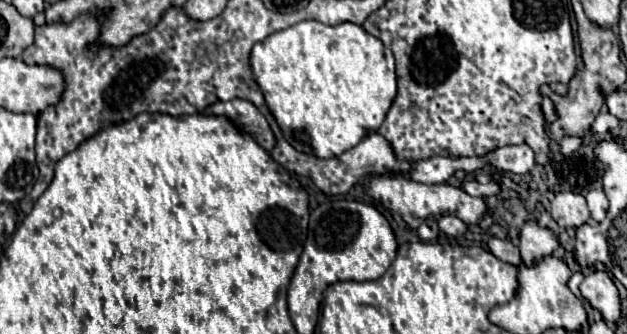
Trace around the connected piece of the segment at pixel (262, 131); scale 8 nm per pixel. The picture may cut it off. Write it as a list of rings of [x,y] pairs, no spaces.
[[[235,98],[235,100],[229,100],[229,102],[217,102],[211,108],[207,108],[205,114],[221,114],[221,116],[227,116],[239,128],[251,132],[253,138],[267,152],[271,152],[275,148],[275,136],[273,136],[273,130],[269,128],[269,122],[259,112],[259,108],[255,108],[255,104],[251,104],[249,100]]]

